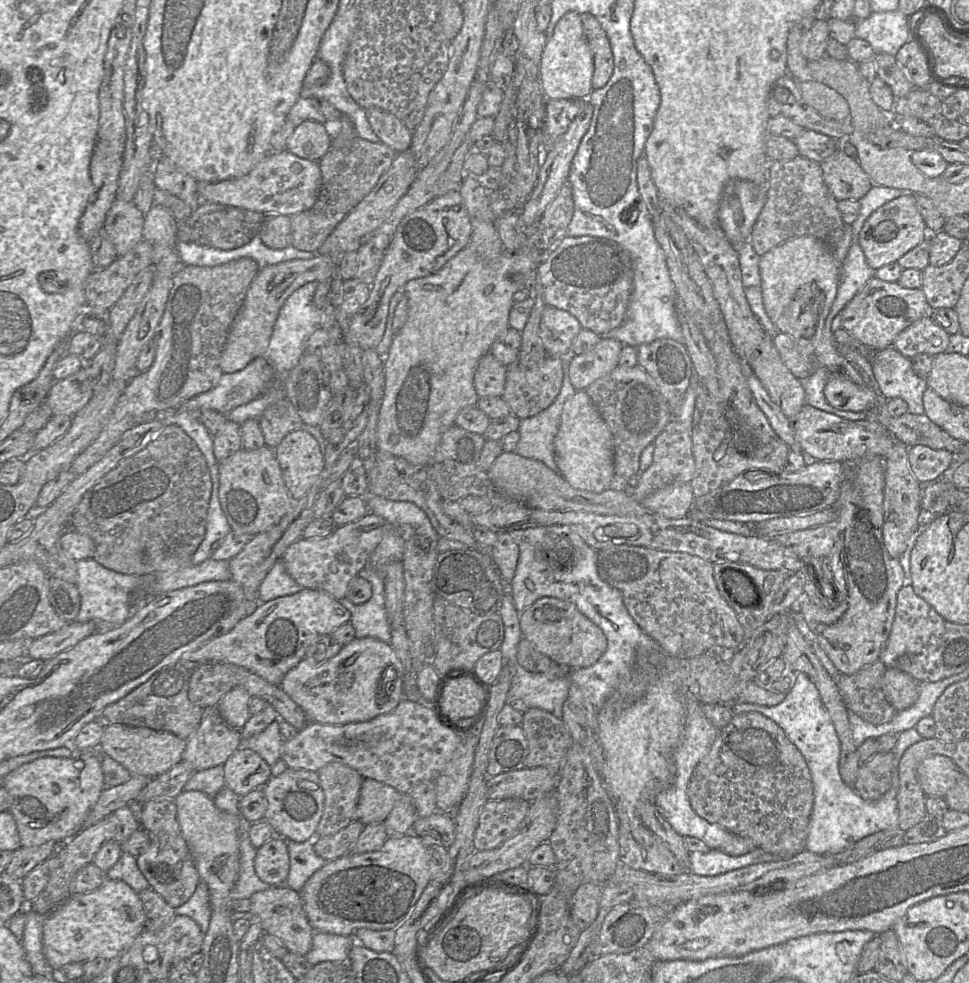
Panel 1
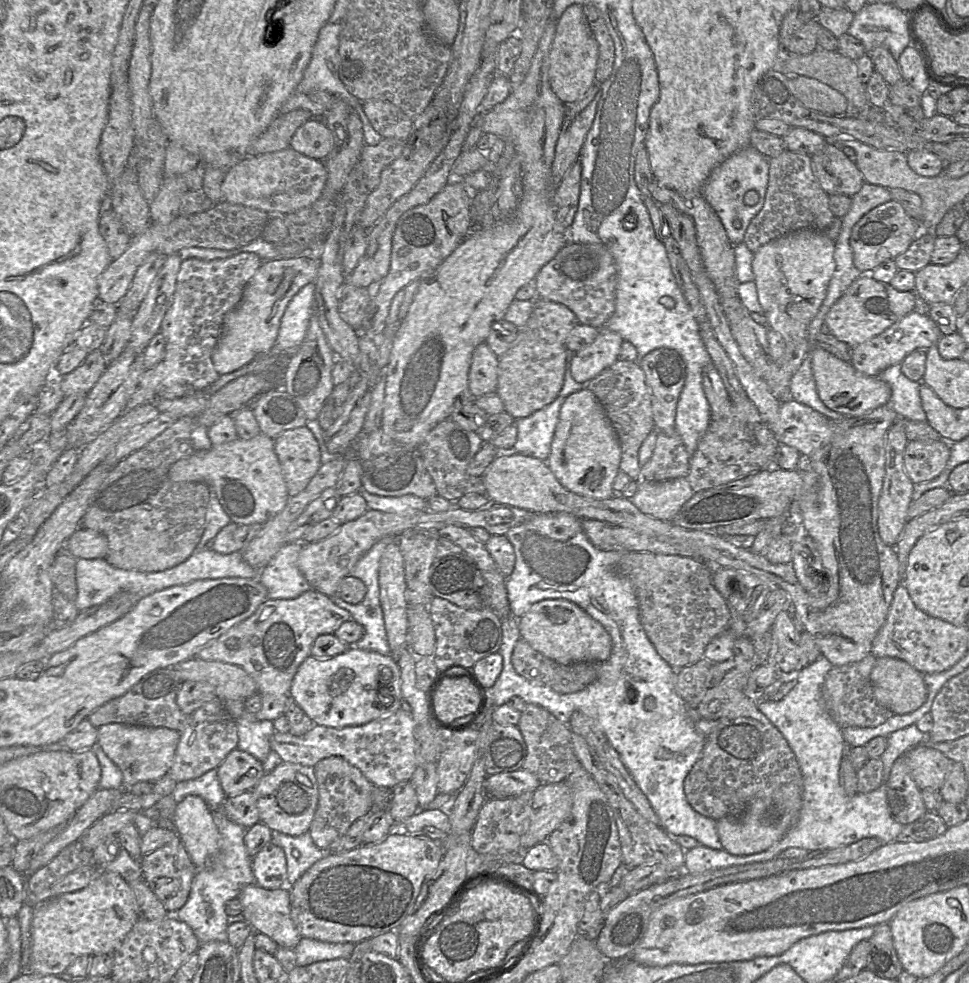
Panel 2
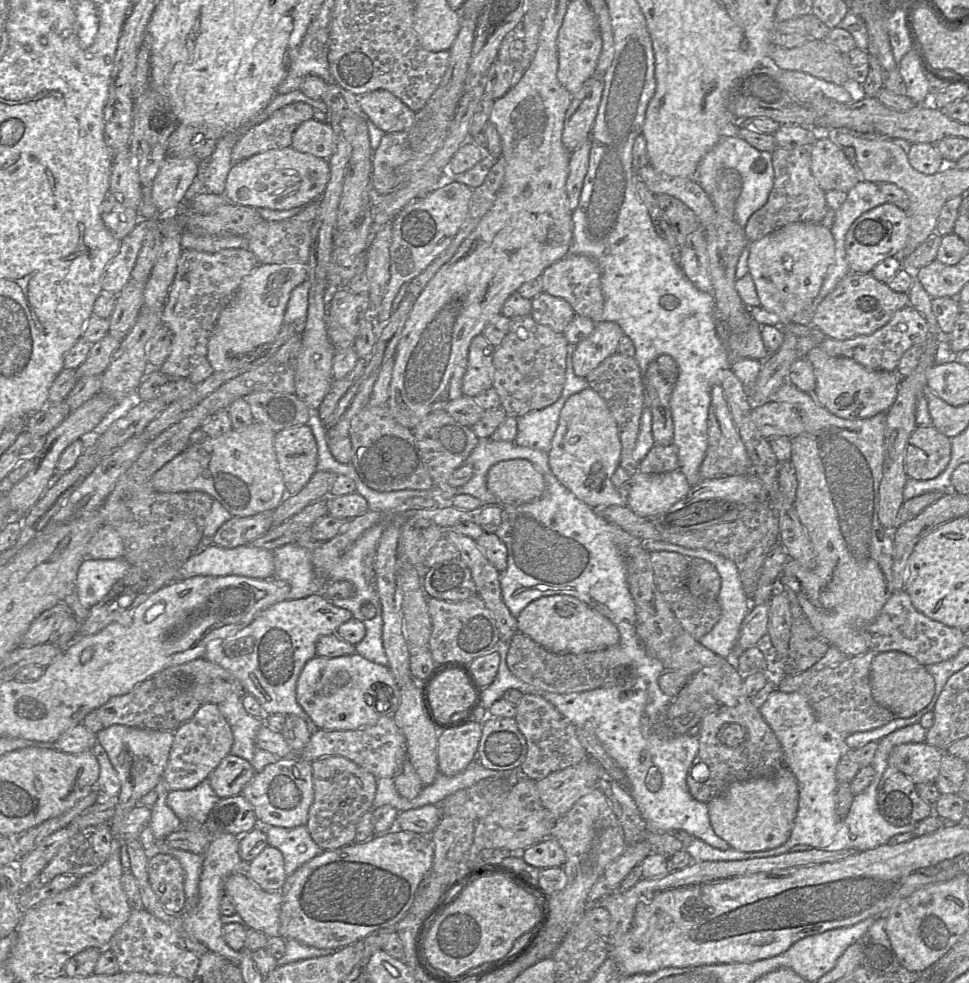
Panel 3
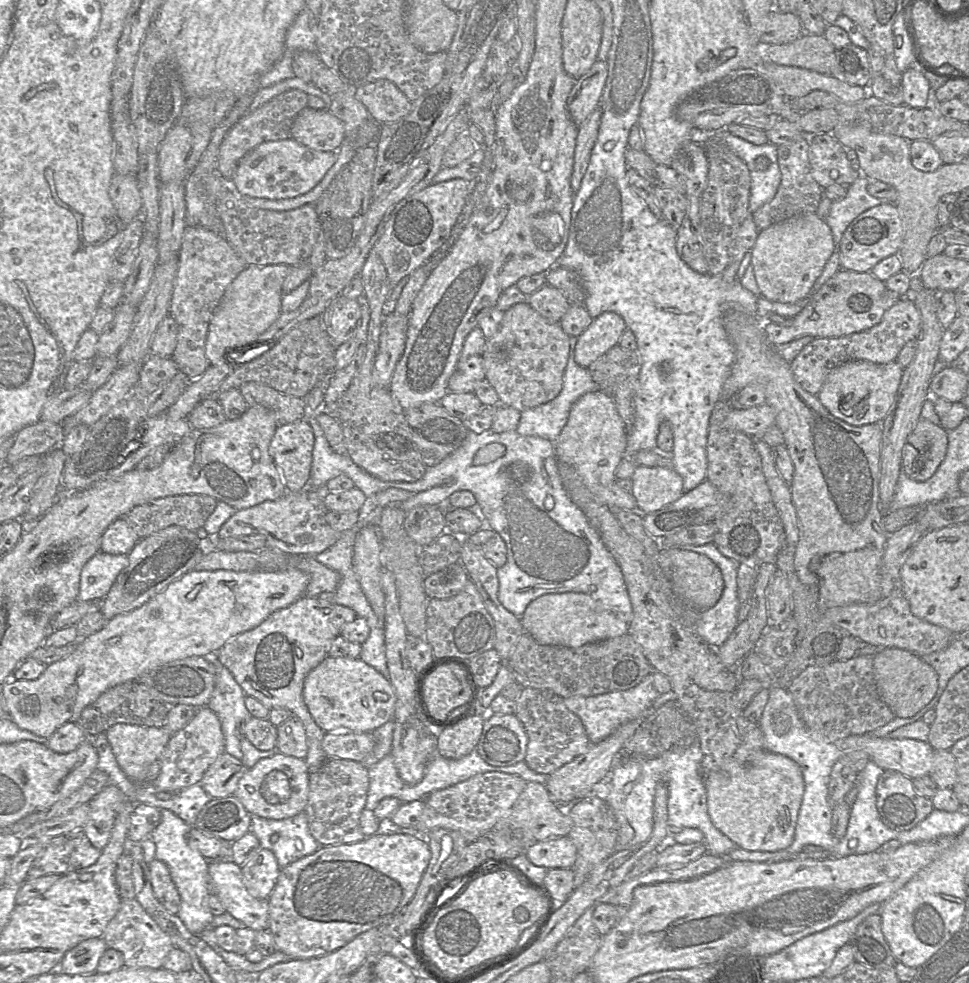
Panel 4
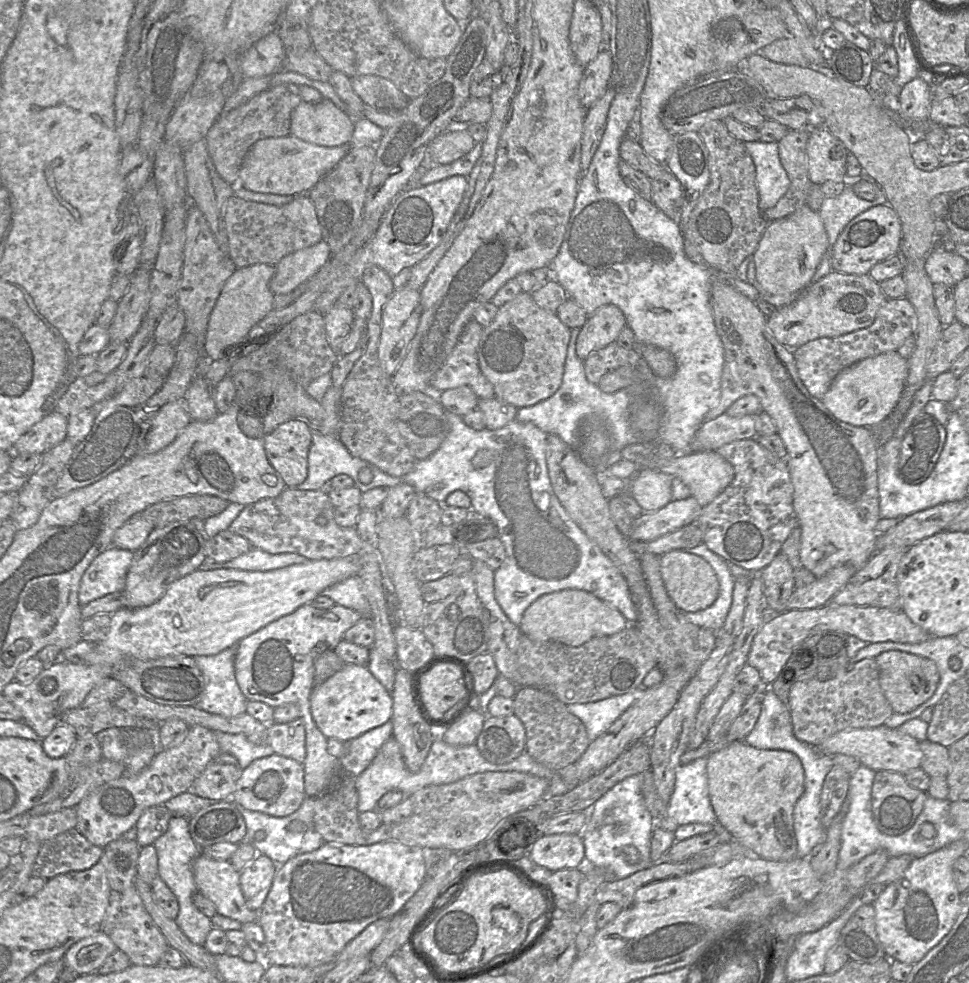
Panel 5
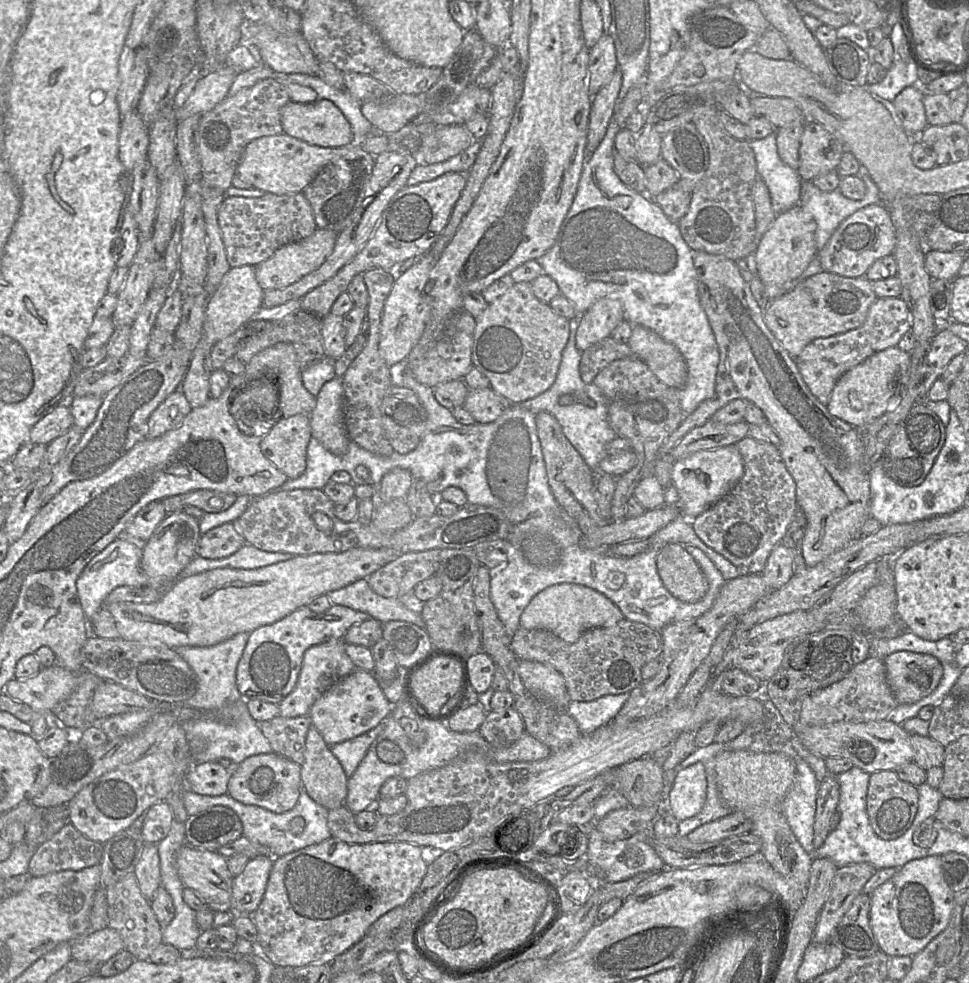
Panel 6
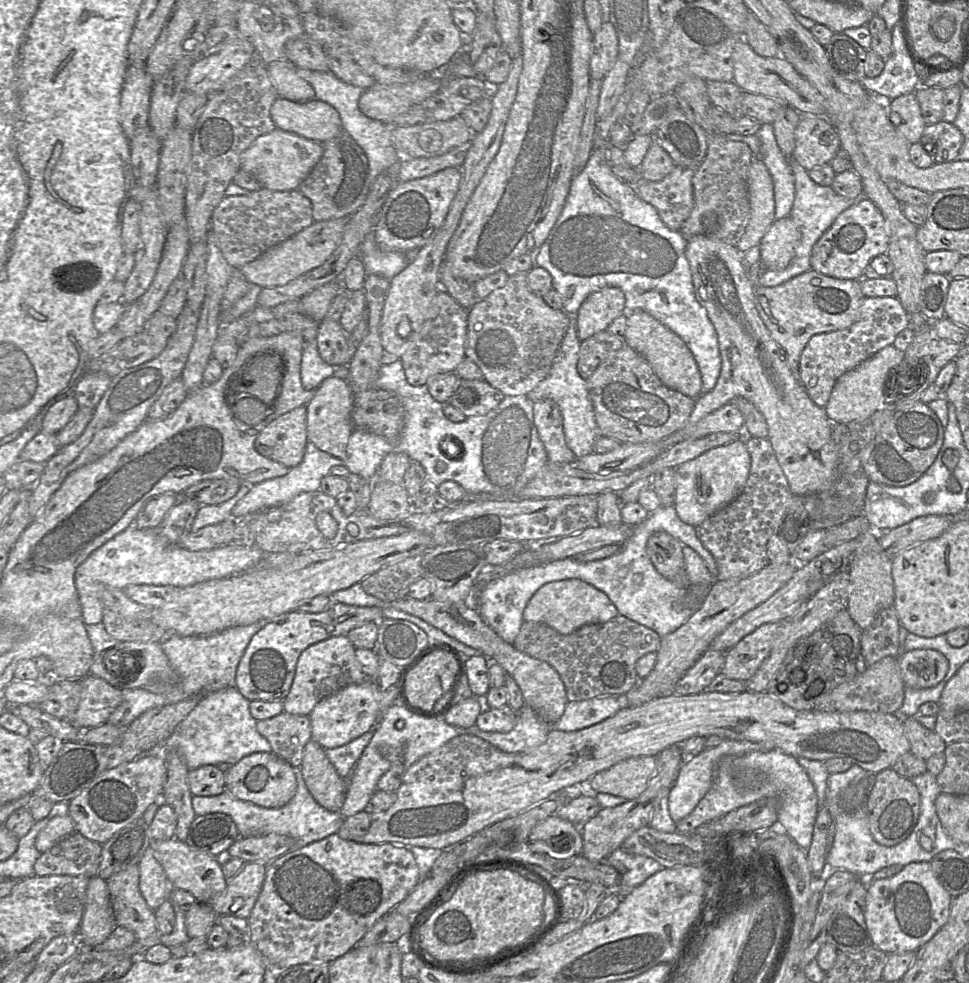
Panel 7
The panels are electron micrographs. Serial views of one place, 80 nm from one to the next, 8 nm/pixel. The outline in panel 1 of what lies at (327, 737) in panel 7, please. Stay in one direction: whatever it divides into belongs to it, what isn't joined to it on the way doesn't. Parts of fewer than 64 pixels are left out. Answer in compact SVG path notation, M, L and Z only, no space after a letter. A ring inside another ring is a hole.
M354 638L344 645L334 657L321 664L314 664L307 659L301 660L297 666L286 673L280 688L301 708L308 718L308 722L340 725L352 722L365 722L378 715L393 711L403 698L404 668L390 643L376 638ZM392 667L395 670L395 680L384 682L381 680L382 672Z

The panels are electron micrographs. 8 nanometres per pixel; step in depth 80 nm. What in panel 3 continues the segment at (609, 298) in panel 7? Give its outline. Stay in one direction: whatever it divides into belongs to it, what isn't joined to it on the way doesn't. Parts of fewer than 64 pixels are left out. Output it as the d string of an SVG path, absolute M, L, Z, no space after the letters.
M597 322L594 331L576 346L572 357L574 373L586 378L603 360L618 352L623 335L616 322Z

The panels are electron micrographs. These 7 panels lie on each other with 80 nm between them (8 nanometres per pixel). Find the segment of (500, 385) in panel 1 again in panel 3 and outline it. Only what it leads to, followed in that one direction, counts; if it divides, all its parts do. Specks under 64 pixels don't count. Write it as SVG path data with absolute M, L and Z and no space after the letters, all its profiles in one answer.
M483 332L471 340L467 369L462 379L463 395L476 397L493 386L494 348Z

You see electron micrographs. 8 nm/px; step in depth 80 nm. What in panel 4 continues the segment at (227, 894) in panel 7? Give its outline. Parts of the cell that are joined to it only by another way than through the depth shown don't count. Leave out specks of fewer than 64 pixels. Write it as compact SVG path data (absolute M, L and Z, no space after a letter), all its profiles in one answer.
M260 850L242 866L244 884L248 892L257 899L268 899L280 874L274 853Z

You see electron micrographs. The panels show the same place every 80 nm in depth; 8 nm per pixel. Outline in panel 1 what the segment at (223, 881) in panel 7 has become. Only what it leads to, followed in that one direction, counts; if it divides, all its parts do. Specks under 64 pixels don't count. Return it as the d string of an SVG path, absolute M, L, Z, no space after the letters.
M282 885L256 892L249 898L249 901L250 912L260 922L264 932L276 937L288 952L305 956L311 950L315 931L308 921L298 892Z

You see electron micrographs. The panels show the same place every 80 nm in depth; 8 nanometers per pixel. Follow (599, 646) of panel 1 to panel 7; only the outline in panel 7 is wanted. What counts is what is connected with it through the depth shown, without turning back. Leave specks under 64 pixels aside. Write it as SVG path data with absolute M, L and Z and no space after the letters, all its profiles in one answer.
M571 578L543 585L531 597L523 612L524 621L544 623L567 635L587 624L604 623L619 614L608 596L580 579Z

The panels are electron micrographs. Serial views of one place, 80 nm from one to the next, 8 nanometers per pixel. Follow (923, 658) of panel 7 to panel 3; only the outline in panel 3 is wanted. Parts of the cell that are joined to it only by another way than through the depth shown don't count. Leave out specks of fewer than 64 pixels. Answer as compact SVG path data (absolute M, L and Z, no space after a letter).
M899 651L877 653L870 666L870 686L876 703L888 709L895 718L910 718L924 709L934 697L935 681L926 667L915 658Z

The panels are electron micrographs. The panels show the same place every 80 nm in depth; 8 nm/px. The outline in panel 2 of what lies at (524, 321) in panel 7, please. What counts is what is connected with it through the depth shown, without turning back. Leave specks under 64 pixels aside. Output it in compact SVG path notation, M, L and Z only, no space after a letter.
M528 325L518 328L516 340L498 360L496 393L503 401L504 411L515 420L528 417L553 402L563 386L566 368L565 344L546 342L536 329Z

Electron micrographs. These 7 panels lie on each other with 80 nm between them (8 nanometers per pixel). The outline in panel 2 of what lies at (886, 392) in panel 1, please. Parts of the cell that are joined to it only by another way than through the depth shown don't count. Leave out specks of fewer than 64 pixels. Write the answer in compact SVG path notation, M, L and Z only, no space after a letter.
M901 364L888 367L878 375L878 378L890 386L891 398L888 405L898 414L899 418L926 421L926 414L920 398L922 382L909 380L902 373Z

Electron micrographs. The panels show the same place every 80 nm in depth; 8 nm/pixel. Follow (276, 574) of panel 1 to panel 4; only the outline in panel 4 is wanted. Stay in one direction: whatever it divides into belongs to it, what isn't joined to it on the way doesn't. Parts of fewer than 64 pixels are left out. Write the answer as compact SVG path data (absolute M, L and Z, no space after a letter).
M289 556L288 566L309 575L304 596L317 597L323 592L335 592L340 582L339 574L318 562L315 556Z

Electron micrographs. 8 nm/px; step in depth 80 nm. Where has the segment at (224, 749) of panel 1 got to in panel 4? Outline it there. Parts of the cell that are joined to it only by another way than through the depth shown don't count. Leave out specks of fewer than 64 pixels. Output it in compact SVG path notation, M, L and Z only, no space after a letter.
M207 706L196 710L190 722L171 735L160 761L156 779L141 787L151 787L157 792L174 793L200 782L209 766L224 752L224 734L218 716Z

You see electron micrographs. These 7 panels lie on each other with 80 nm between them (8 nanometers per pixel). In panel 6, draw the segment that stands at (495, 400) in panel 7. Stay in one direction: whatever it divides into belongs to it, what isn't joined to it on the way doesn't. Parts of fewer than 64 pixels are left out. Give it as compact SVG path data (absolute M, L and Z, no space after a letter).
M492 388L469 389L463 408L475 419L476 423L487 424L495 421L512 403Z

